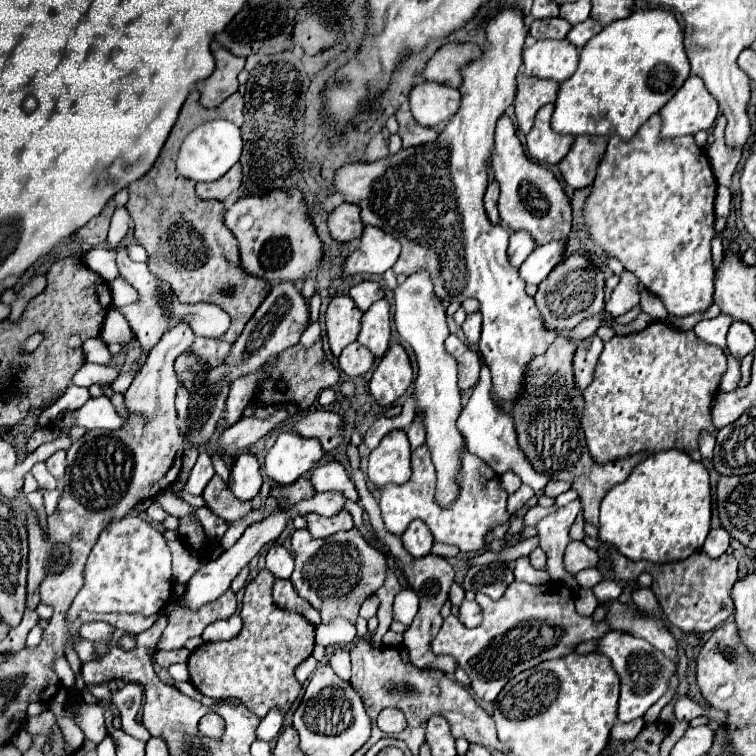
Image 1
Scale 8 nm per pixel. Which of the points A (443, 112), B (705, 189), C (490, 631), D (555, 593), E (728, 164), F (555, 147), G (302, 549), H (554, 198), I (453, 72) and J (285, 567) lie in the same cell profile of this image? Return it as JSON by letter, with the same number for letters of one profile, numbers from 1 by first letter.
{"A":1,"B":2,"C":3,"D":3,"E":4,"F":5,"G":6,"H":7,"I":8,"J":9}

